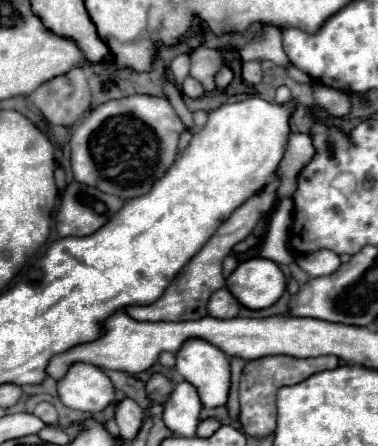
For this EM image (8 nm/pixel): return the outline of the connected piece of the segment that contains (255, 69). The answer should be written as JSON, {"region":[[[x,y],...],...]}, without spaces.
{"region":[[[243,62],[241,64],[241,78],[249,84],[259,84],[261,82],[261,64],[259,62]]]}

